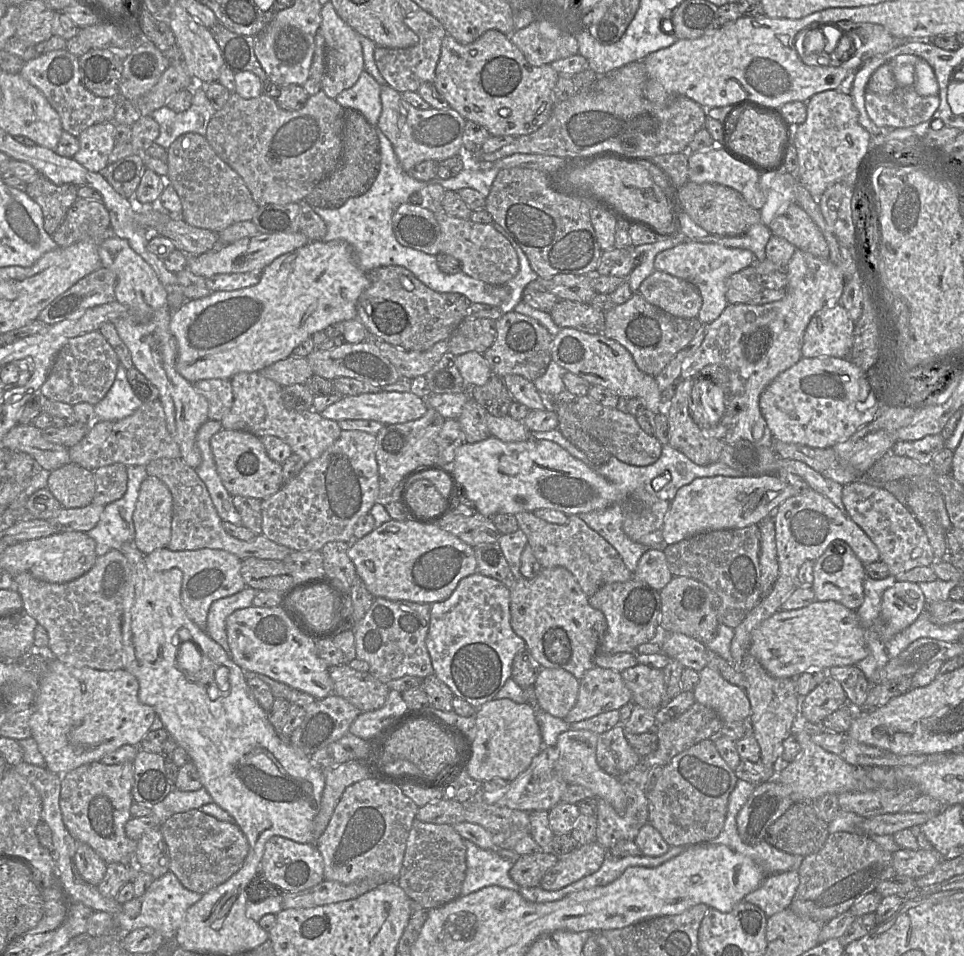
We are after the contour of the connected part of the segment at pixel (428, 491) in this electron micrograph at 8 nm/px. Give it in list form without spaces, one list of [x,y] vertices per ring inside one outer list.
[[[426,479],[413,480],[405,491],[405,499],[415,515],[428,519],[443,507],[444,496]]]

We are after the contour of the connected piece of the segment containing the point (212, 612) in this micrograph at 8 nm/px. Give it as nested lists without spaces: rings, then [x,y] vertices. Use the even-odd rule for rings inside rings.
[[[245,587],[240,592],[213,602],[209,608],[205,632],[229,655],[226,619],[236,610],[253,606],[253,599],[260,590]]]

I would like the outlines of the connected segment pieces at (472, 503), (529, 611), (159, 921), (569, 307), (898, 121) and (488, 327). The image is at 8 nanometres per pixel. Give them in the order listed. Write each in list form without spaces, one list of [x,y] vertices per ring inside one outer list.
[[[490,436],[476,443],[464,442],[455,451],[453,463],[446,466],[461,488],[461,496],[456,503],[466,506],[465,512],[479,512],[493,517],[498,513],[516,514],[522,511],[535,511],[541,508],[555,509],[573,515],[603,509],[620,501],[620,491],[613,483],[595,472],[581,460],[572,456],[566,449],[550,440],[528,438],[520,442],[503,442]]]
[[[564,567],[542,568],[533,578],[516,579],[510,590],[511,626],[526,642],[526,648],[545,668],[563,669],[580,680],[586,671],[596,666],[595,656],[600,652],[607,622],[604,614],[592,607],[573,574]]]
[[[168,871],[155,879],[141,897],[134,897],[122,905],[121,911],[114,914],[116,928],[120,933],[129,933],[136,929],[153,928],[167,940],[174,939],[187,910],[201,899],[202,895],[186,889],[175,874]]]
[[[559,300],[550,311],[560,328],[575,328],[590,334],[603,333],[605,313],[591,304],[571,300]]]
[[[900,54],[880,65],[871,75],[865,93],[870,119],[882,127],[908,128],[930,119],[940,104],[939,95],[921,96],[915,90],[915,64],[918,56]]]
[[[466,317],[448,339],[448,351],[455,356],[469,351],[485,353],[496,339],[496,320]]]

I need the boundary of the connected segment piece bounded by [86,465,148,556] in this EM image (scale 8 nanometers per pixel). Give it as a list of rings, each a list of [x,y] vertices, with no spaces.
[[[144,465],[128,466],[127,474],[125,494],[107,504],[97,525],[86,532],[96,542],[97,556],[103,556],[112,549],[121,550],[125,544],[134,543],[133,513],[140,486],[148,474]]]

